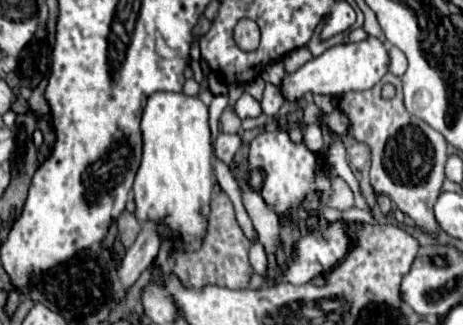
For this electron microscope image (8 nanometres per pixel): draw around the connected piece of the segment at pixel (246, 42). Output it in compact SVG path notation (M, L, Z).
M240 19L234 29L234 39L240 49L254 51L258 49L258 43L260 43L260 29L252 19Z

